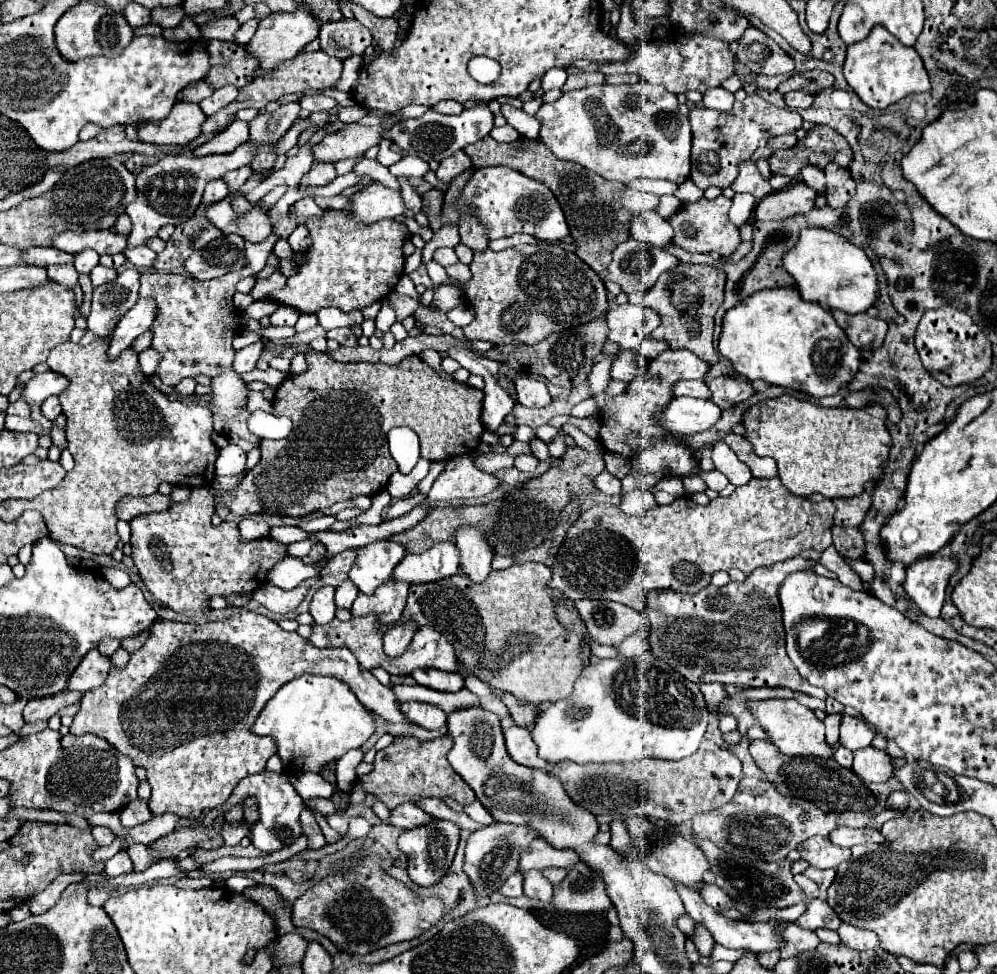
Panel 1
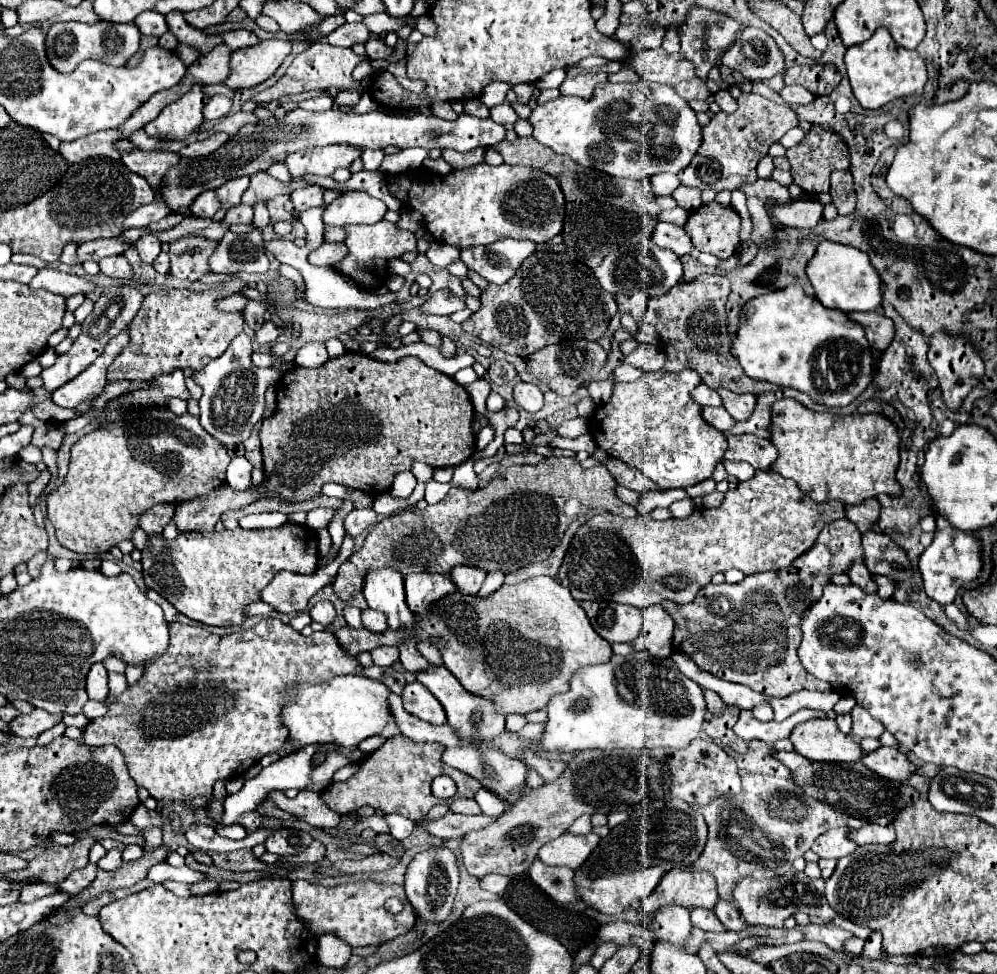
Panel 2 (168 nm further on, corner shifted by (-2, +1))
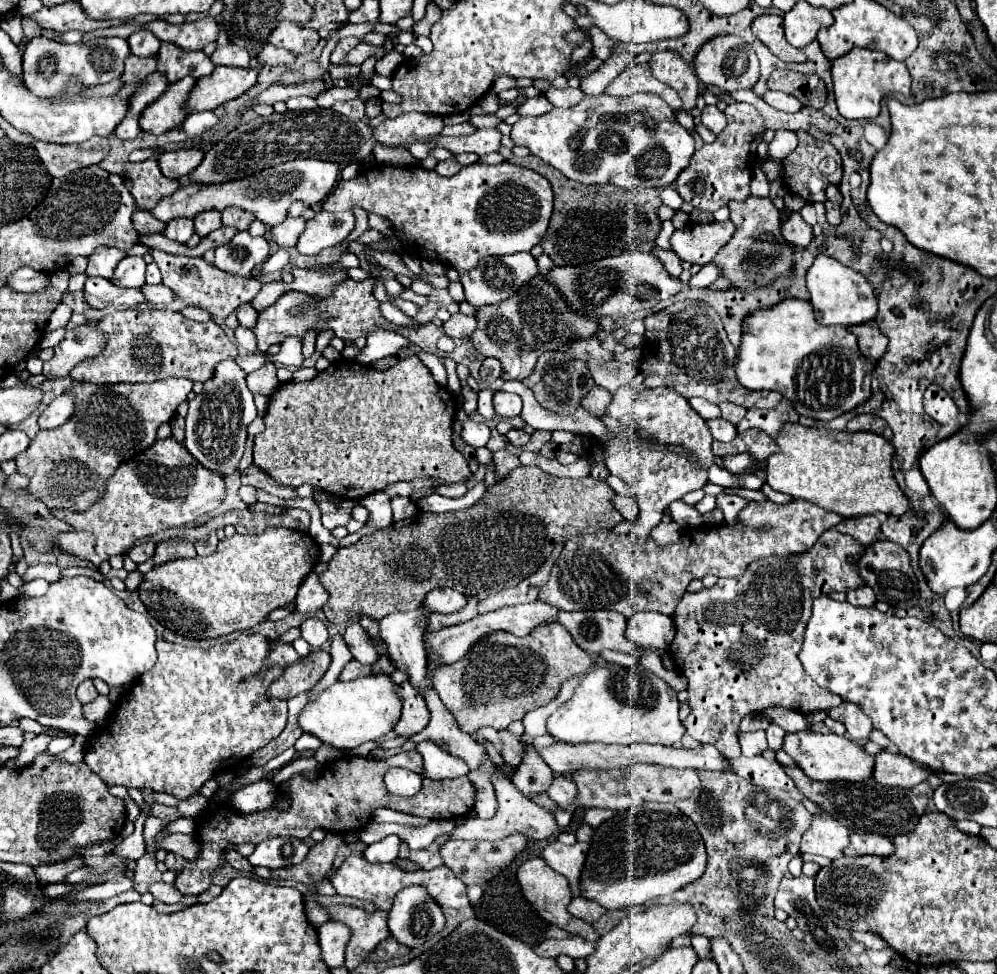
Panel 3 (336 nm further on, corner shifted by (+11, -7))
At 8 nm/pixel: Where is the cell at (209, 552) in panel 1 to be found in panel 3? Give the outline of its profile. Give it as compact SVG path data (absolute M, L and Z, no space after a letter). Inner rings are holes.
M268 528L256 536L224 538L210 556L172 560L144 574L140 600L164 628L190 640L208 640L254 628L268 614L296 598L296 592L320 558L310 534L290 528Z

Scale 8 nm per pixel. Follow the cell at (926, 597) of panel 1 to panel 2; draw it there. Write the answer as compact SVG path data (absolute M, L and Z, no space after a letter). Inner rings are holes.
M947 526L941 532L937 532L933 542L925 548L925 552L919 558L919 572L921 572L921 578L923 578L925 594L929 598L933 598L935 602L943 604L943 606L953 602L957 590L965 582L975 580L979 570L981 570L981 546L979 546L979 542L973 538L973 534L955 530L951 526ZM947 548L955 548L951 558L947 558Z

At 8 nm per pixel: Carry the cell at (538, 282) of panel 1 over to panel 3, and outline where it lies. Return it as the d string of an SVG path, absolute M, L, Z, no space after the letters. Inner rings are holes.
M542 274L522 286L512 298L504 300L500 306L494 304L480 308L476 312L476 320L478 330L470 340L480 354L494 356L502 362L502 380L524 380L532 374L540 354L548 350L558 350L568 340L588 338L598 328L596 320L578 316L568 310L564 300L560 300L560 294L546 282Z

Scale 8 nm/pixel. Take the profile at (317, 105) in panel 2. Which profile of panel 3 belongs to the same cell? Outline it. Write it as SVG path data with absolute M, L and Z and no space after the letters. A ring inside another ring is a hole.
M298 96L298 98L288 98L286 100L288 110L312 110L316 108L316 100L314 98L306 98L306 96Z

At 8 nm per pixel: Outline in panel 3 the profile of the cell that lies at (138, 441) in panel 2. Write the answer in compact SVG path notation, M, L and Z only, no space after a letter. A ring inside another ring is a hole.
M166 438L166 440L156 440L144 454L136 456L134 460L120 464L116 474L106 482L104 498L96 502L92 508L88 508L86 512L54 510L52 514L60 520L66 520L70 526L74 526L74 532L58 534L60 548L72 556L90 560L94 566L100 566L110 556L126 552L134 544L134 540L156 536L158 532L168 530L168 528L184 526L188 522L194 522L202 514L216 510L222 504L224 494L226 494L226 488L224 488L222 476L216 476L212 470L206 470L196 460L192 460L188 450L182 444L178 444L174 438Z

